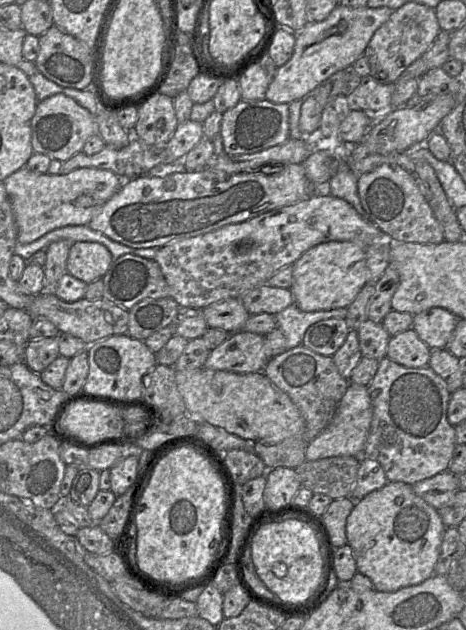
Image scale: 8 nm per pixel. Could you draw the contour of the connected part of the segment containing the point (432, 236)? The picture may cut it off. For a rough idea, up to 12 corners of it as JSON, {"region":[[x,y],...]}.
{"region":[[382,164],[358,178],[368,220],[391,242],[439,244],[413,173]]}

